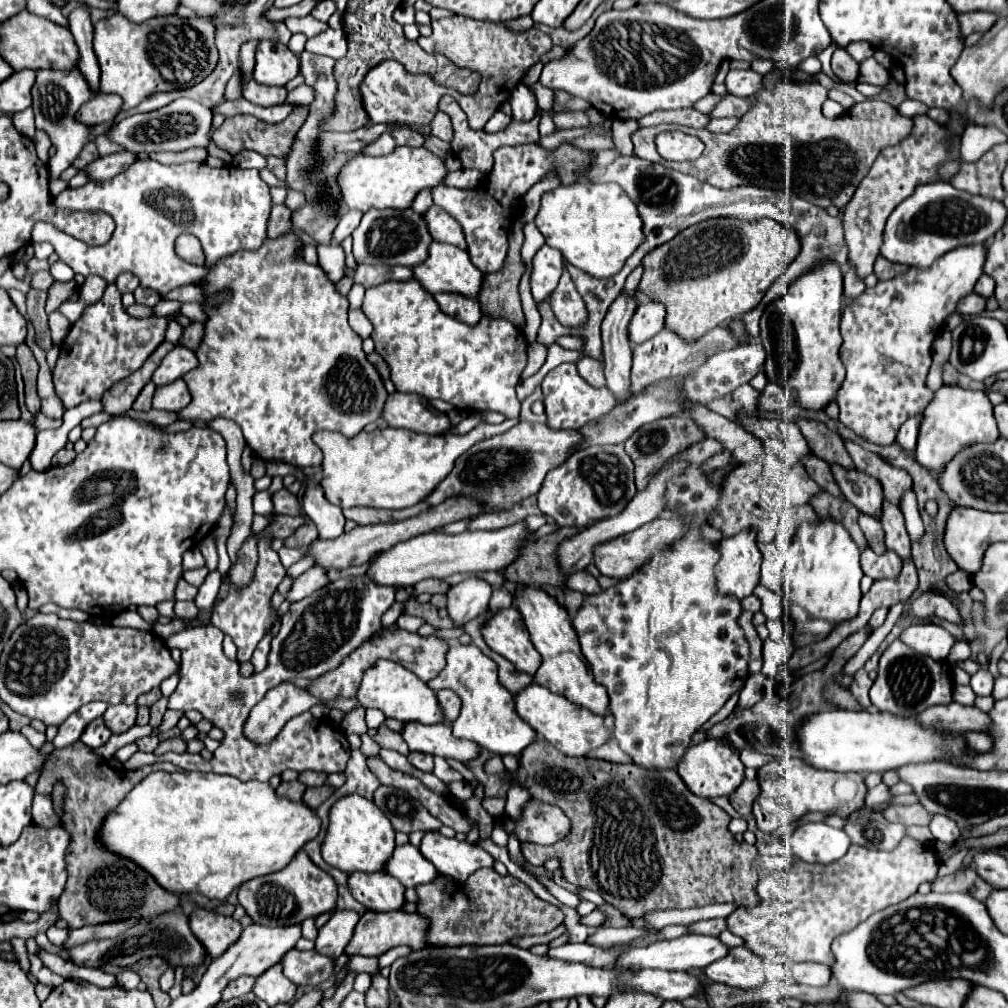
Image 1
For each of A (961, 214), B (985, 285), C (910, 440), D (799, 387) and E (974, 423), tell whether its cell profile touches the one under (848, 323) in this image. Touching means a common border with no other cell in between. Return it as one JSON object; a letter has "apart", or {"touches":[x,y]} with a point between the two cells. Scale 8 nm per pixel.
{"A":{"touches":[946,252]},"B":{"touches":[976,281]},"C":{"touches":[902,424]},"D":{"touches":[839,353]},"E":{"touches":[929,403]}}

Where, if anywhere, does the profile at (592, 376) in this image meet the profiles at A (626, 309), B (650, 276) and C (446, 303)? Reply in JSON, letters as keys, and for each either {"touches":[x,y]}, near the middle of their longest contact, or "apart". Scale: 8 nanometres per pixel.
{"A":{"touches":[603,373]},"B":"apart","C":"apart"}

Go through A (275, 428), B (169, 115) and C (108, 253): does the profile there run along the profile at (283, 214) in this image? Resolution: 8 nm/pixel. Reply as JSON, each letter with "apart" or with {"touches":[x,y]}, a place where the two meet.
{"A":{"touches":[279,235]},"B":"apart","C":{"touches":[268,220]}}

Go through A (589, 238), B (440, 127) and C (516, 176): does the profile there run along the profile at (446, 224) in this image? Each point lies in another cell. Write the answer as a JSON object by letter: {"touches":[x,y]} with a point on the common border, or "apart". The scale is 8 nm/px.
{"A":"apart","B":"apart","C":{"touches":[456,221]}}

